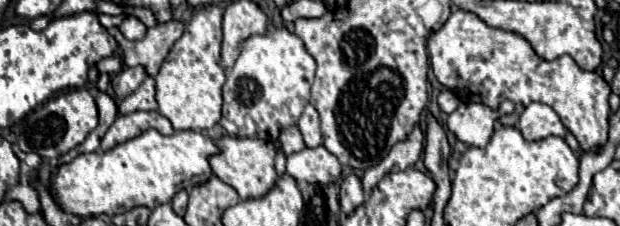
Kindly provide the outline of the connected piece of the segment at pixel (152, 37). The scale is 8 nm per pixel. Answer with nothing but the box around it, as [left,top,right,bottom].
[108,20,184,76]

